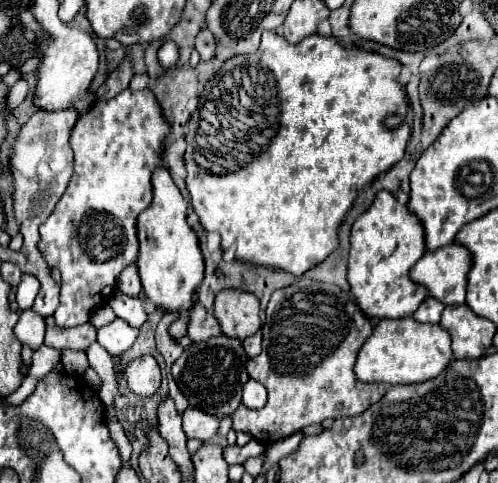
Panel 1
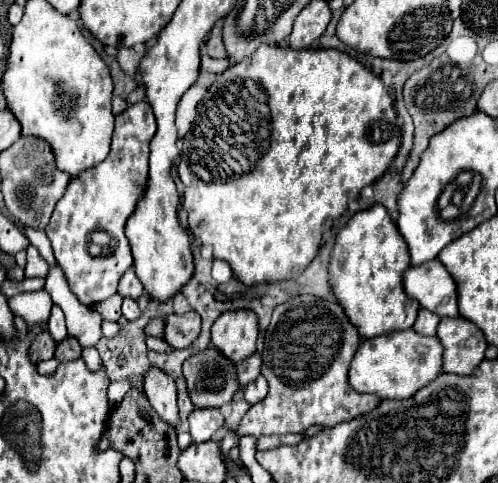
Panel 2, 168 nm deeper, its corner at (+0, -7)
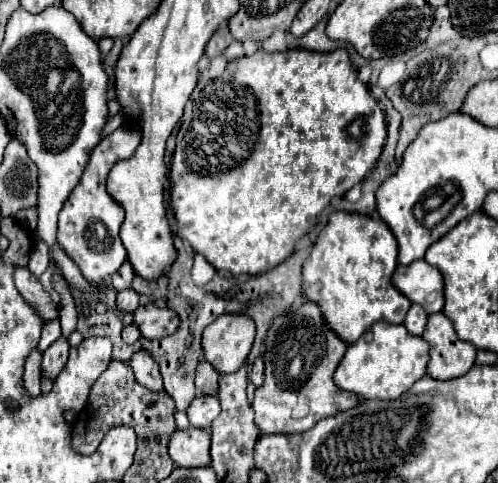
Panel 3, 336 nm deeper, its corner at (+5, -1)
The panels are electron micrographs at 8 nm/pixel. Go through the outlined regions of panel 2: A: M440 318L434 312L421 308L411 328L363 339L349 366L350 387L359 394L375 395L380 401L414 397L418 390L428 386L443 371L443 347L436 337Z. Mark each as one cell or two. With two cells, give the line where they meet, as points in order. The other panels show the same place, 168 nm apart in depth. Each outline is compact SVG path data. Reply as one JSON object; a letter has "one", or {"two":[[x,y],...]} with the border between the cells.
{"A":{"two":[[411,328],[422,335],[435,336]]}}

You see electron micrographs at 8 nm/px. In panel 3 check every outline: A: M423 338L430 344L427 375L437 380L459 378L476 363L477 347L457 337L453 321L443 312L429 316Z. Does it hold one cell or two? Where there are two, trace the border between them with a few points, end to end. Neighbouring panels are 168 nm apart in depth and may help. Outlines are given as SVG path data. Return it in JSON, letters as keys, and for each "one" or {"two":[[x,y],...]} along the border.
{"A":"one"}

